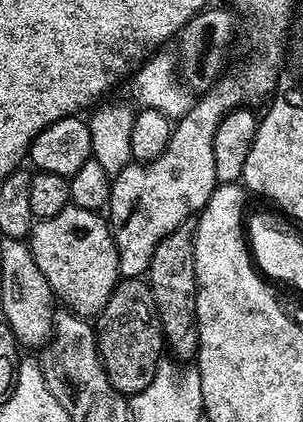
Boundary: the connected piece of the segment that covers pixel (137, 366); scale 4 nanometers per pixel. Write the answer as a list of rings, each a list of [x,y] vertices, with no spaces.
[[[141,278],[122,279],[108,305],[96,317],[98,355],[112,389],[131,397],[148,387],[156,373],[157,361],[164,354],[162,327],[150,297],[150,288]]]

